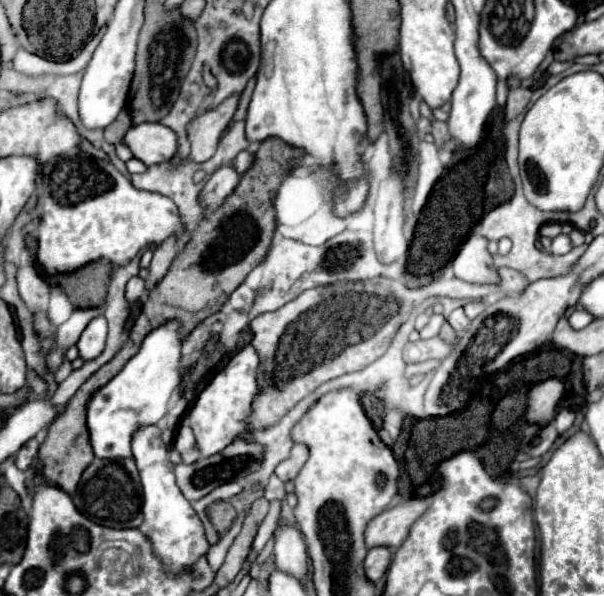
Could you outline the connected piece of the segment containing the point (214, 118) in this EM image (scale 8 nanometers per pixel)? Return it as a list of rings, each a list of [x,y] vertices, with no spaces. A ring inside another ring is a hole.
[[[238,94],[230,96],[218,108],[204,112],[202,116],[194,118],[188,124],[188,138],[192,144],[192,150],[186,160],[200,164],[200,162],[206,162],[216,152],[216,146],[220,142],[220,132],[228,126],[230,118],[234,116],[238,98],[240,98]]]

